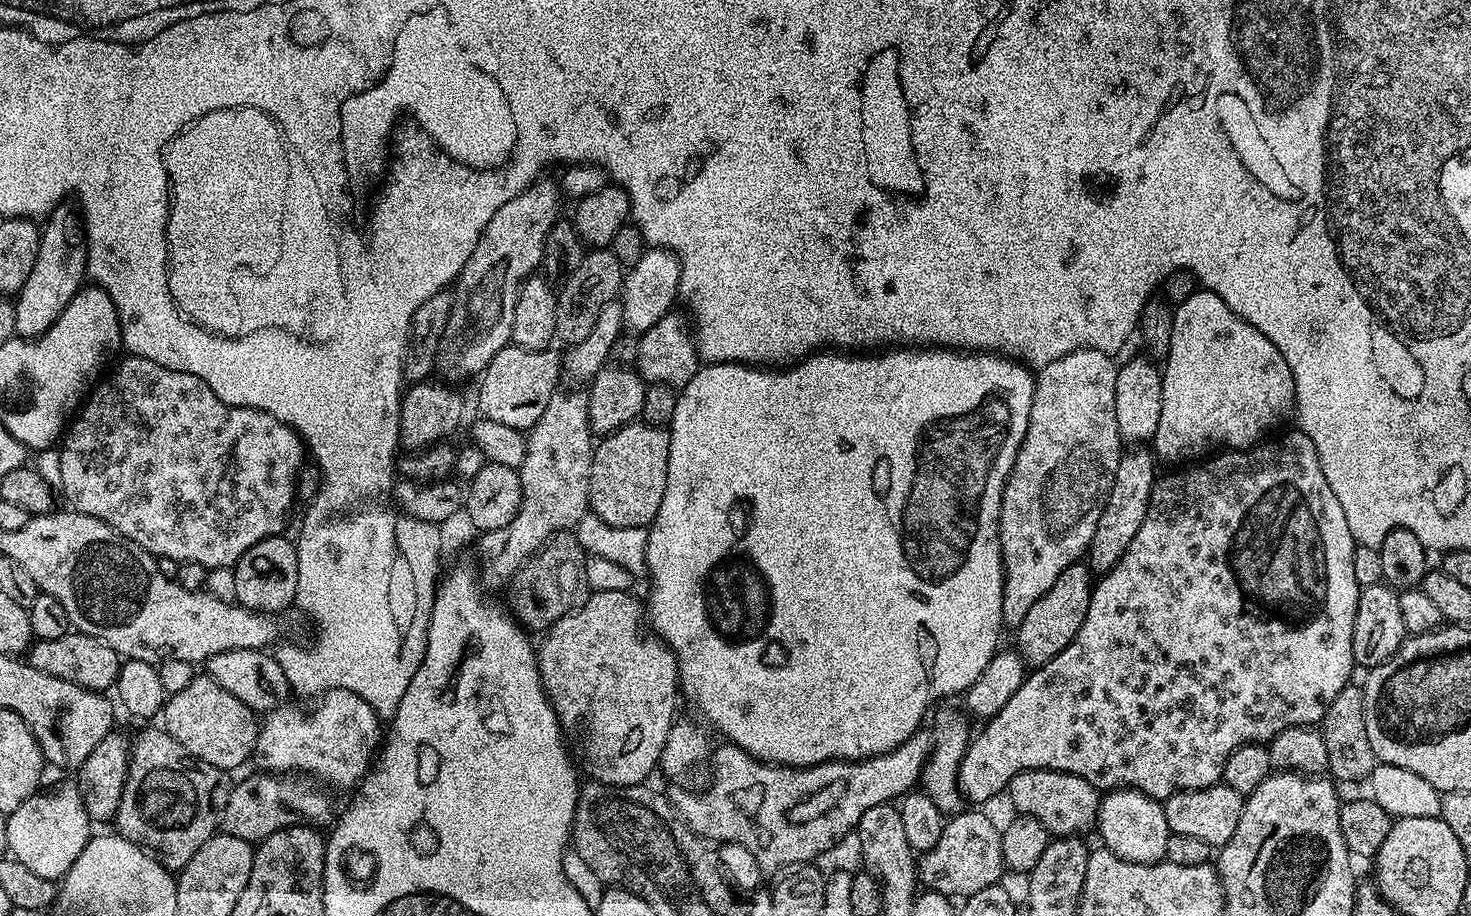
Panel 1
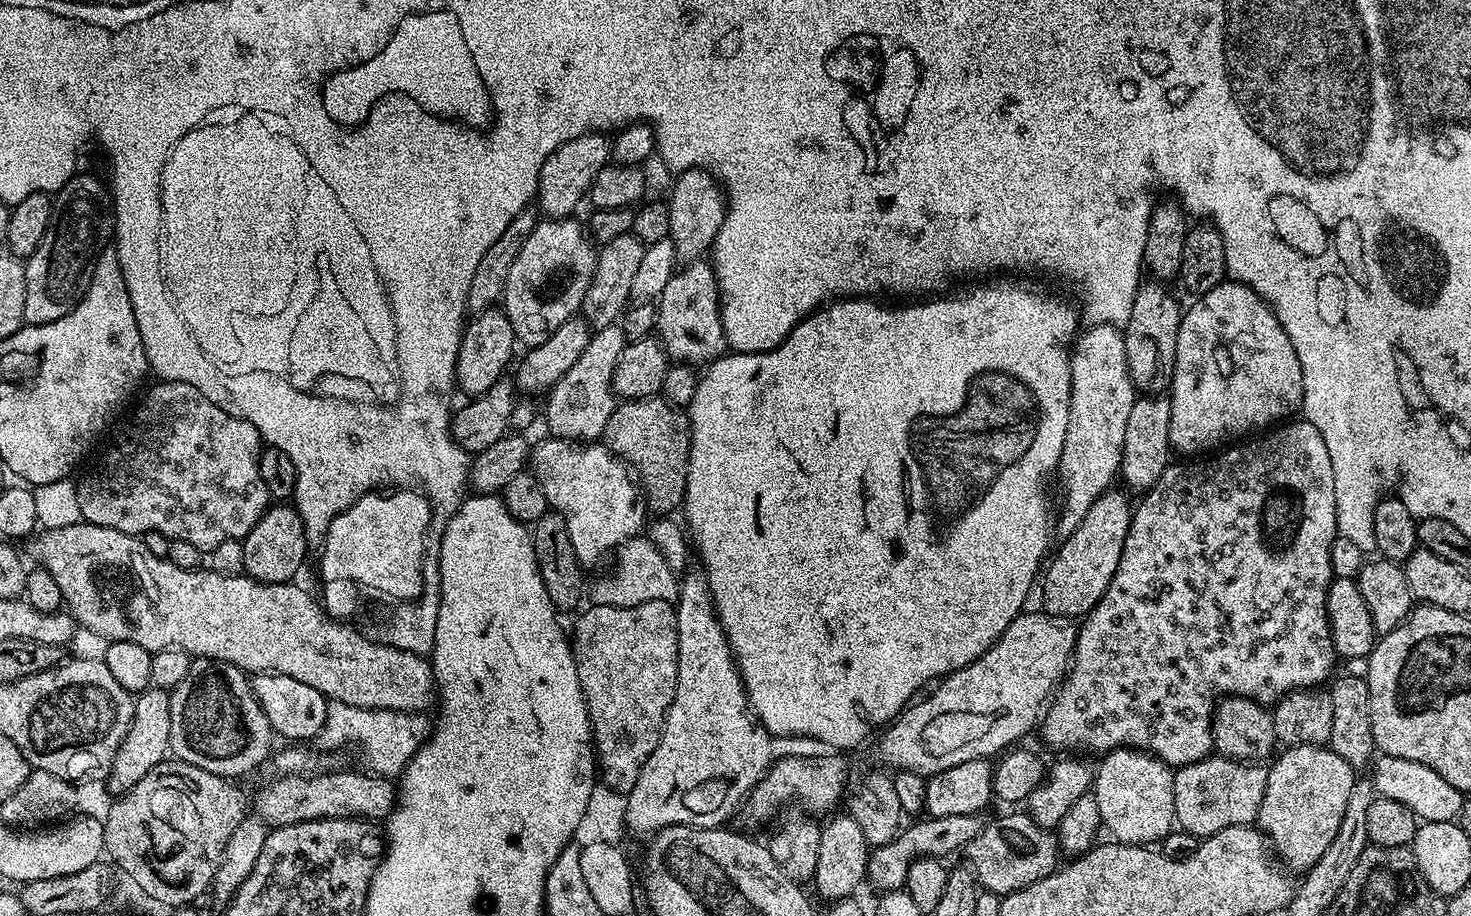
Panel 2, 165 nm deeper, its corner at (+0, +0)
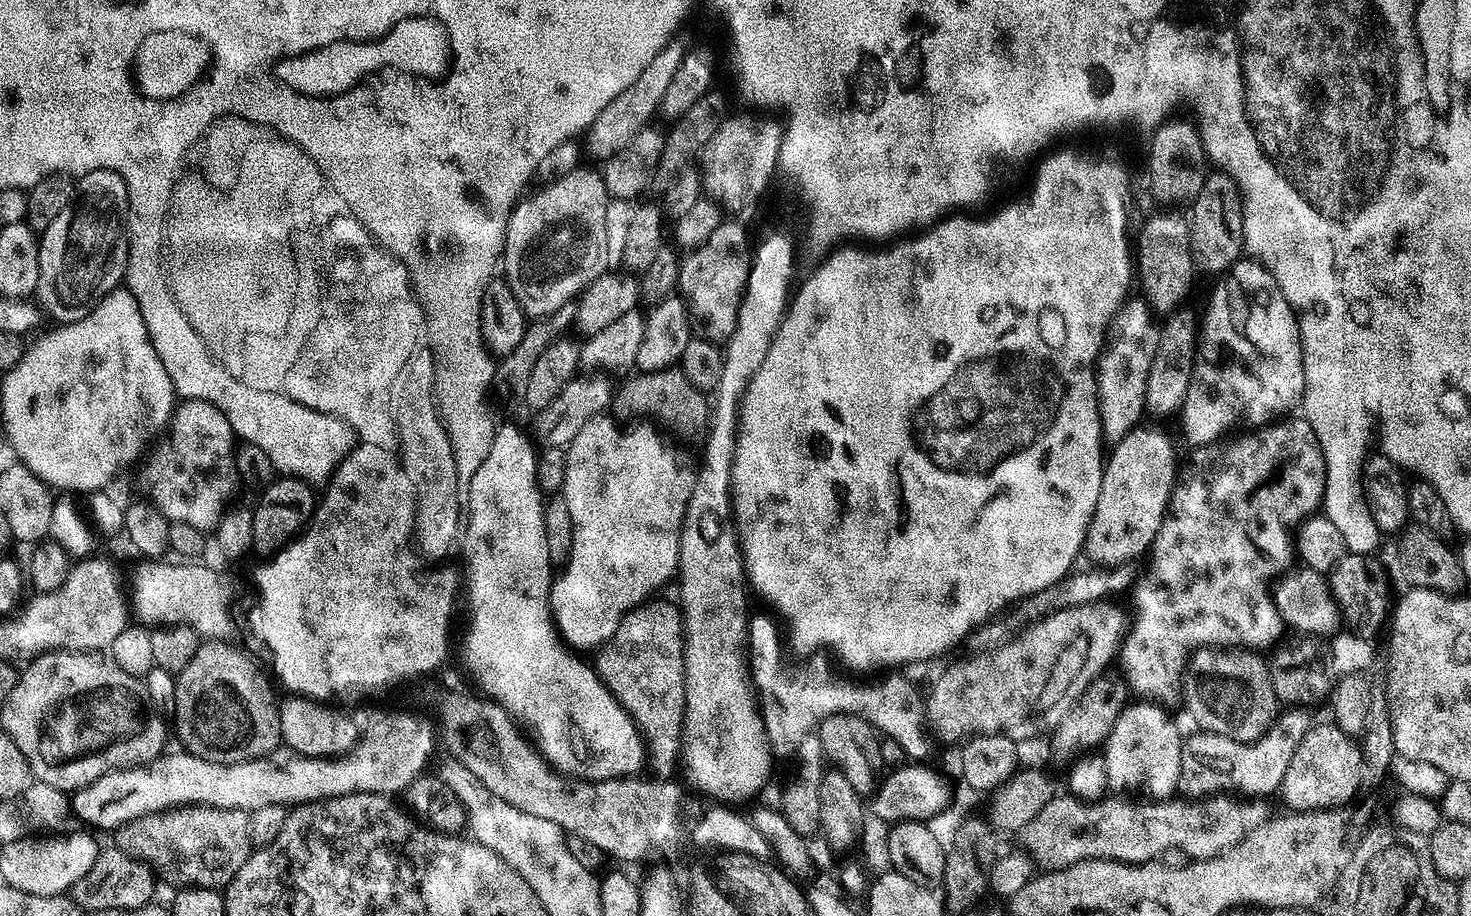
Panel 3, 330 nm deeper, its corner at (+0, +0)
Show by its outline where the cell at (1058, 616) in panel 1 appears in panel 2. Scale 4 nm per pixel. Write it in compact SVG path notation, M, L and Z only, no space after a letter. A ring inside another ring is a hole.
M1116 491L1103 492L1098 502L1094 502L1094 506L1086 510L1086 518L1082 518L1078 527L1059 541L1060 549L1057 552L1055 549L1051 553L1042 572L1042 584L1044 580L1042 608L1049 616L1083 618L1099 602L1102 594L1106 594L1118 570L1118 562L1122 558L1134 511L1133 505L1131 503L1128 505L1129 493Z

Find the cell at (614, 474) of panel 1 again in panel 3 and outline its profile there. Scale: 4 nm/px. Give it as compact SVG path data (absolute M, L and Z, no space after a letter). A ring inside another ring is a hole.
M678 366L632 375L627 377L629 380L621 388L619 385L615 389L612 397L610 412L617 421L636 422L641 418L651 418L661 425L669 424L674 431L681 432L684 436L699 437L707 429L710 415L709 397L690 386L690 378L686 378L686 374Z

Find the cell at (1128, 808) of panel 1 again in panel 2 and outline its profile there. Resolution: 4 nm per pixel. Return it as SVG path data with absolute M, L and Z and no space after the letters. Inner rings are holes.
M1116 748L1113 752L1107 753L1103 757L1104 760L1094 772L1094 795L1098 802L1098 814L1100 815L1101 825L1109 832L1109 837L1115 838L1119 843L1122 844L1139 844L1141 846L1152 846L1155 845L1155 840L1160 840L1164 835L1167 834L1171 828L1174 828L1176 824L1176 815L1174 814L1174 786L1172 785L1172 777L1174 775L1173 769L1169 765L1163 764L1156 756L1152 755L1151 752L1143 750L1137 750L1135 748Z

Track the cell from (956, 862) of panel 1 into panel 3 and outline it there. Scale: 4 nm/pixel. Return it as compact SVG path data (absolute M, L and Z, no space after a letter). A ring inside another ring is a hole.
M1057 794L1052 801L1023 830L1023 851L1032 857L1041 869L1057 872L1087 860L1112 860L1115 864L1139 866L1159 861L1167 852L1181 852L1189 861L1209 860L1241 844L1251 832L1258 830L1269 819L1268 808L1260 798L1237 798L1232 794L1217 794L1203 798L1169 798L1155 802L1131 804L1131 799L1078 800L1071 794Z

